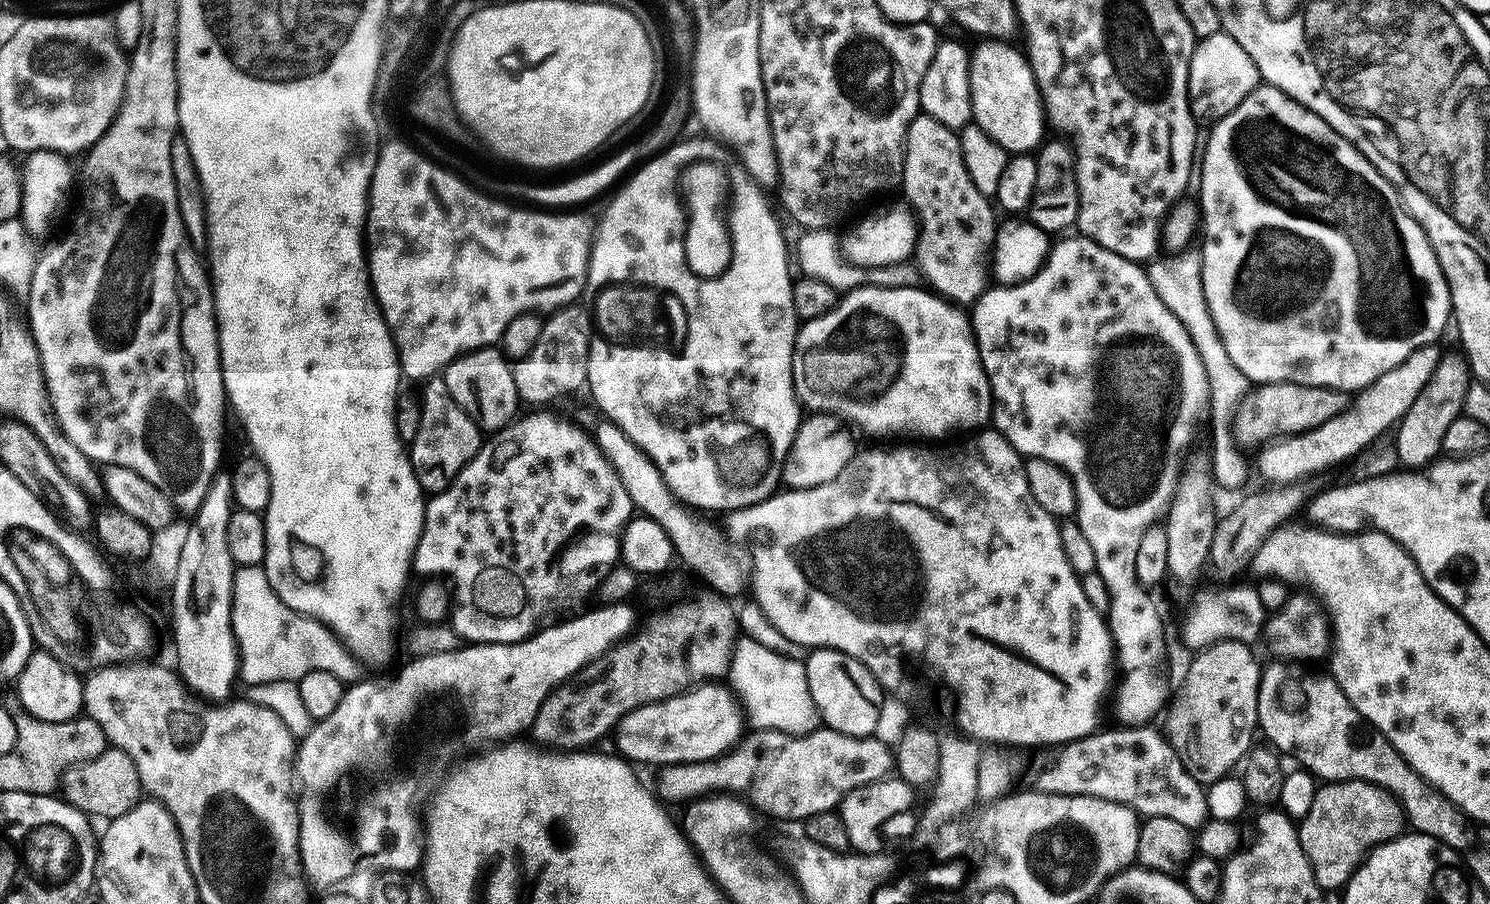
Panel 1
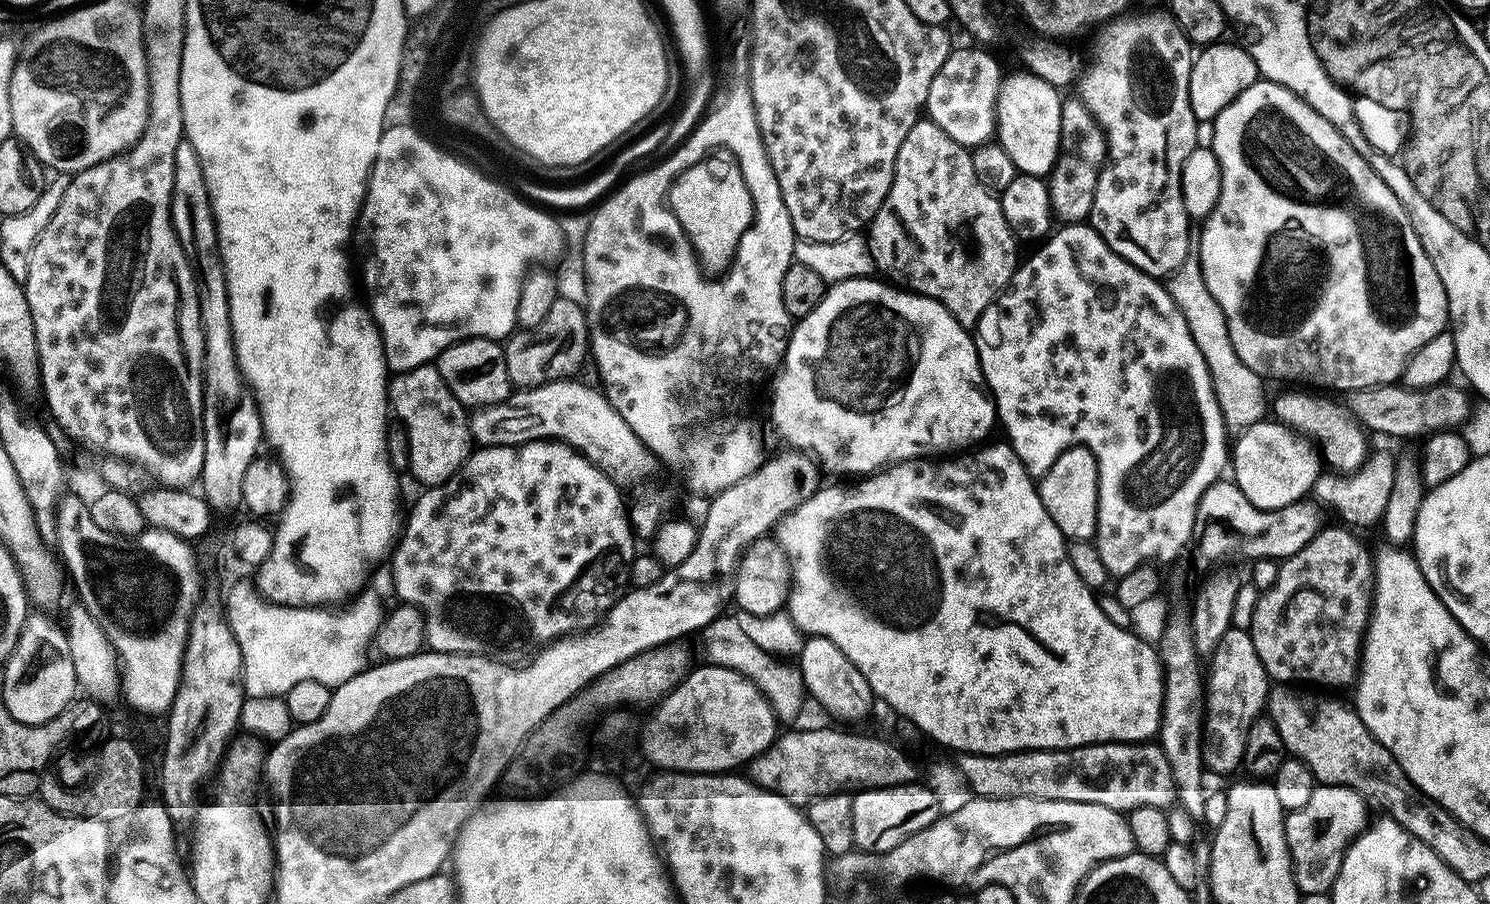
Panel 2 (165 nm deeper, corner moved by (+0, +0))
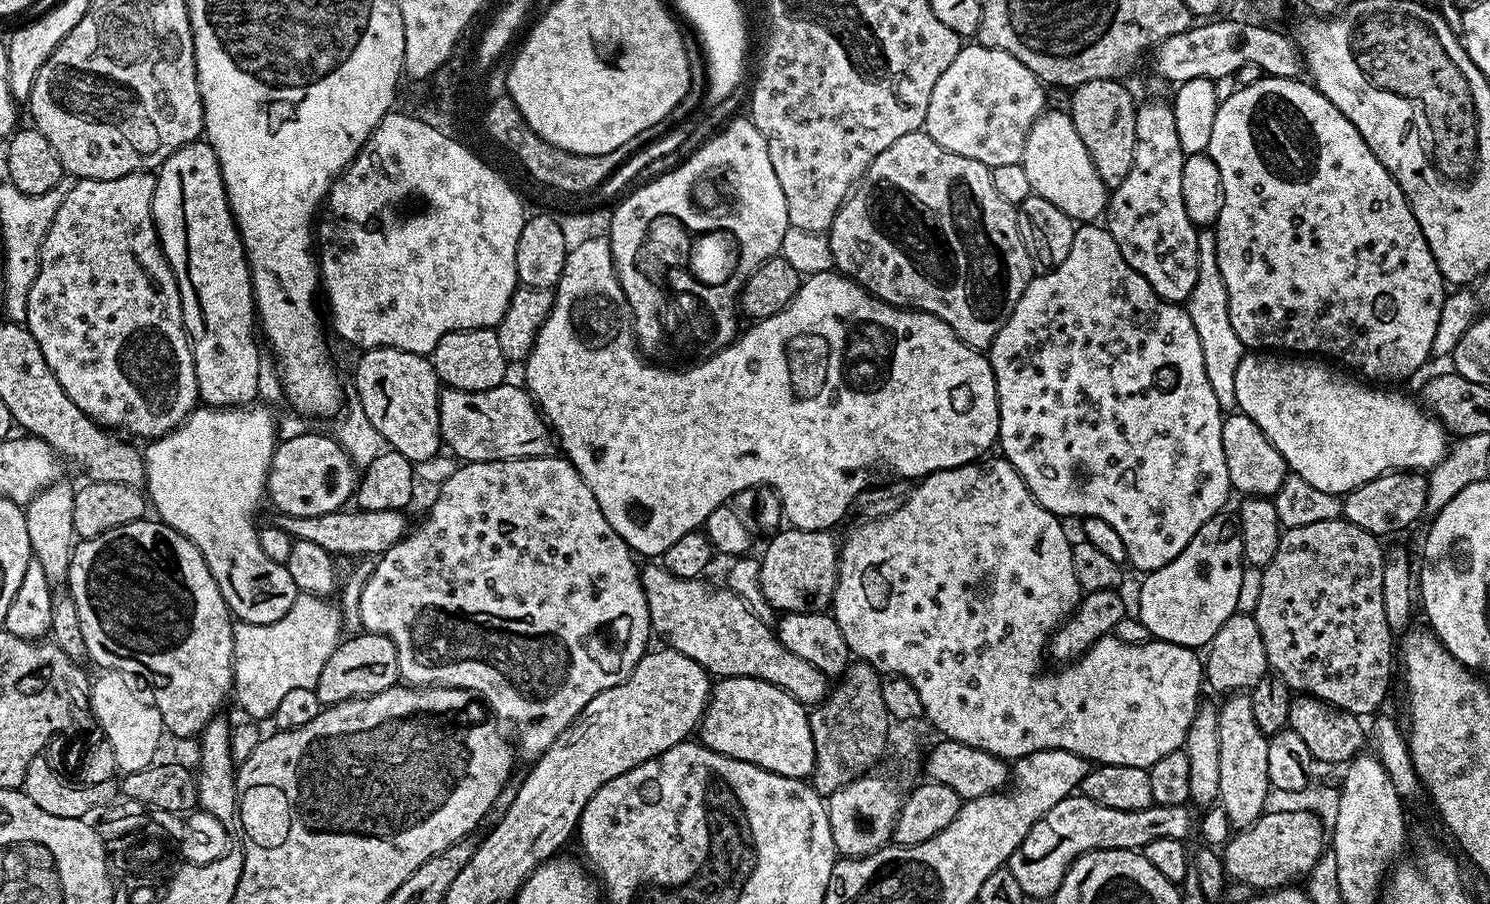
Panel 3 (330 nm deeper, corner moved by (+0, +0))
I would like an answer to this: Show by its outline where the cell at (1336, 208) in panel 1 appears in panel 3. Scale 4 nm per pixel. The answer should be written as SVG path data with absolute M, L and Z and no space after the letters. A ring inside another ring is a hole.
M1261 75L1259 79L1221 99L1206 153L1221 171L1225 190L1221 212L1214 223L1214 243L1218 270L1222 270L1222 282L1226 282L1230 326L1234 326L1234 334L1238 334L1248 350L1283 350L1288 354L1315 354L1320 358L1333 356L1328 358L1341 360L1336 362L1372 382L1404 380L1414 375L1432 356L1434 330L1438 330L1438 318L1442 314L1446 281L1434 262L1434 254L1430 254L1430 246L1426 246L1426 238L1410 210L1408 199L1386 166L1378 162L1374 150L1366 146L1354 122L1350 122L1330 98L1323 96L1315 84L1303 84L1303 79L1290 76Z

